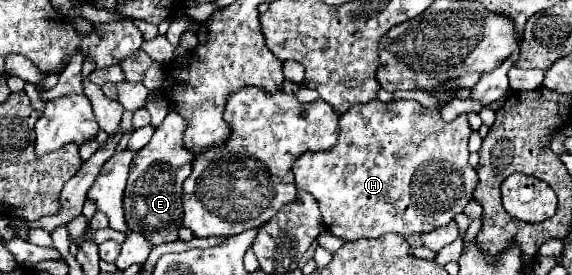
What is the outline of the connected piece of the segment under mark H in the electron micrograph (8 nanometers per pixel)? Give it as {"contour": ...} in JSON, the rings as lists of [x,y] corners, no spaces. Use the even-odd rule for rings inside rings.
{"contour":[[[370,101],[354,105],[340,115],[338,143],[326,151],[304,153],[292,165],[296,187],[310,193],[322,211],[326,229],[344,239],[356,241],[362,237],[376,239],[384,233],[414,235],[430,233],[436,227],[448,225],[464,211],[478,183],[474,167],[468,163],[468,137],[472,129],[468,117],[460,115],[452,123],[442,121],[438,109],[422,107],[418,101]]]}

